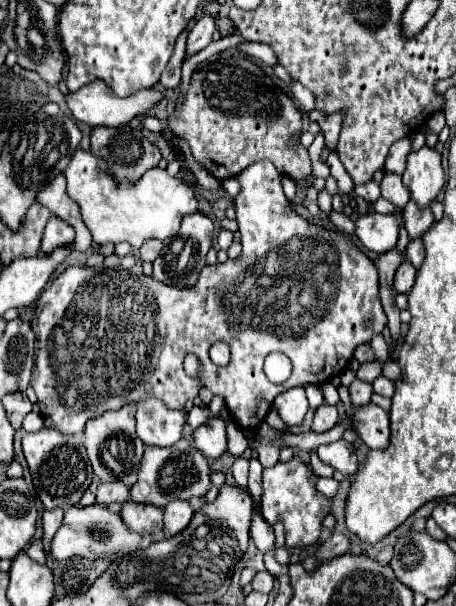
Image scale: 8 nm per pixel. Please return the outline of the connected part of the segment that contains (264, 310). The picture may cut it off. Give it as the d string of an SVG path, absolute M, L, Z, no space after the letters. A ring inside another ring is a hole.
M262 160L262 162L256 162L256 164L250 164L244 172L240 172L236 176L242 184L242 190L240 194L234 198L234 204L236 204L236 220L240 224L240 234L242 234L242 252L236 260L228 260L226 264L214 264L214 266L206 266L200 276L198 276L198 282L190 288L174 288L174 286L166 286L158 280L154 280L152 276L144 276L144 274L130 274L128 270L118 270L118 268L90 268L90 266L70 266L66 268L58 278L54 278L44 290L42 294L38 296L38 302L36 302L36 324L34 324L34 332L36 332L36 364L34 364L34 370L32 370L32 380L30 380L30 386L36 390L36 396L38 396L38 406L40 406L40 412L48 418L52 418L54 426L62 432L62 434L80 434L86 426L86 422L94 416L100 416L104 414L106 410L118 410L122 408L124 404L130 404L130 402L138 402L138 400L144 400L146 396L156 396L160 400L164 400L166 406L170 408L176 408L176 410L182 410L186 402L193 401L199 394L199 386L206 386L212 390L212 394L220 394L230 410L230 414L234 416L234 420L244 428L256 428L260 422L264 422L264 418L268 416L270 408L272 408L272 402L274 398L292 388L292 386L306 386L306 384L318 384L322 386L324 382L328 382L330 378L334 378L336 374L340 374L348 362L352 360L352 354L354 350L360 346L360 344L368 344L372 340L372 336L380 334L386 326L386 314L382 310L382 304L380 304L380 296L378 296L378 270L374 268L374 262L362 254L358 248L356 248L356 260L352 258L352 246L350 246L350 240L344 236L344 232L340 230L328 230L324 226L318 226L314 222L308 222L304 216L300 216L288 202L288 198L284 196L284 190L282 190L282 184L280 184L280 172L268 162L268 160ZM216 340L222 340L230 346L230 362L228 366L214 366L208 358L208 350L210 346L216 342ZM270 352L284 352L290 362L292 362L292 376L284 382L284 384L272 384L264 370L262 370L262 364L264 364L264 358L270 354ZM186 354L194 354L202 368L200 368L200 374L196 378L188 376L184 372L184 358Z

